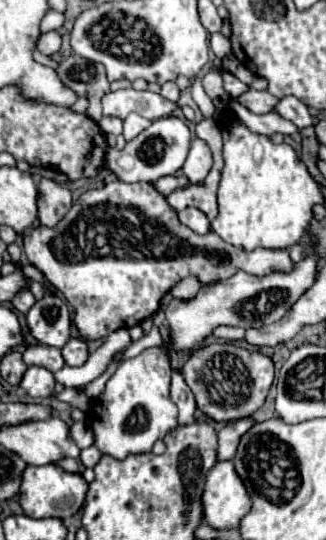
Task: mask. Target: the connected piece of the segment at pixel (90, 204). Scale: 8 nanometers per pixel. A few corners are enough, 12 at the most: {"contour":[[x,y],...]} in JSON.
{"contour":[[152,184],[82,194],[24,252],[78,336],[152,316],[176,280],[290,272],[180,224]]}

